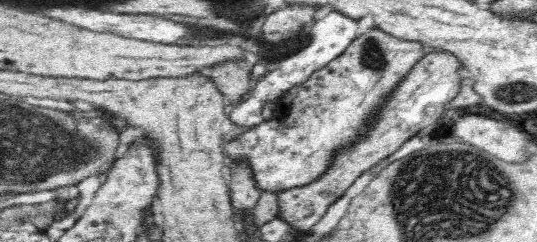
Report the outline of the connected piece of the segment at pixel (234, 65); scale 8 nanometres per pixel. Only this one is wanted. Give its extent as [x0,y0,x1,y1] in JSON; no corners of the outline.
[210,60,253,107]

